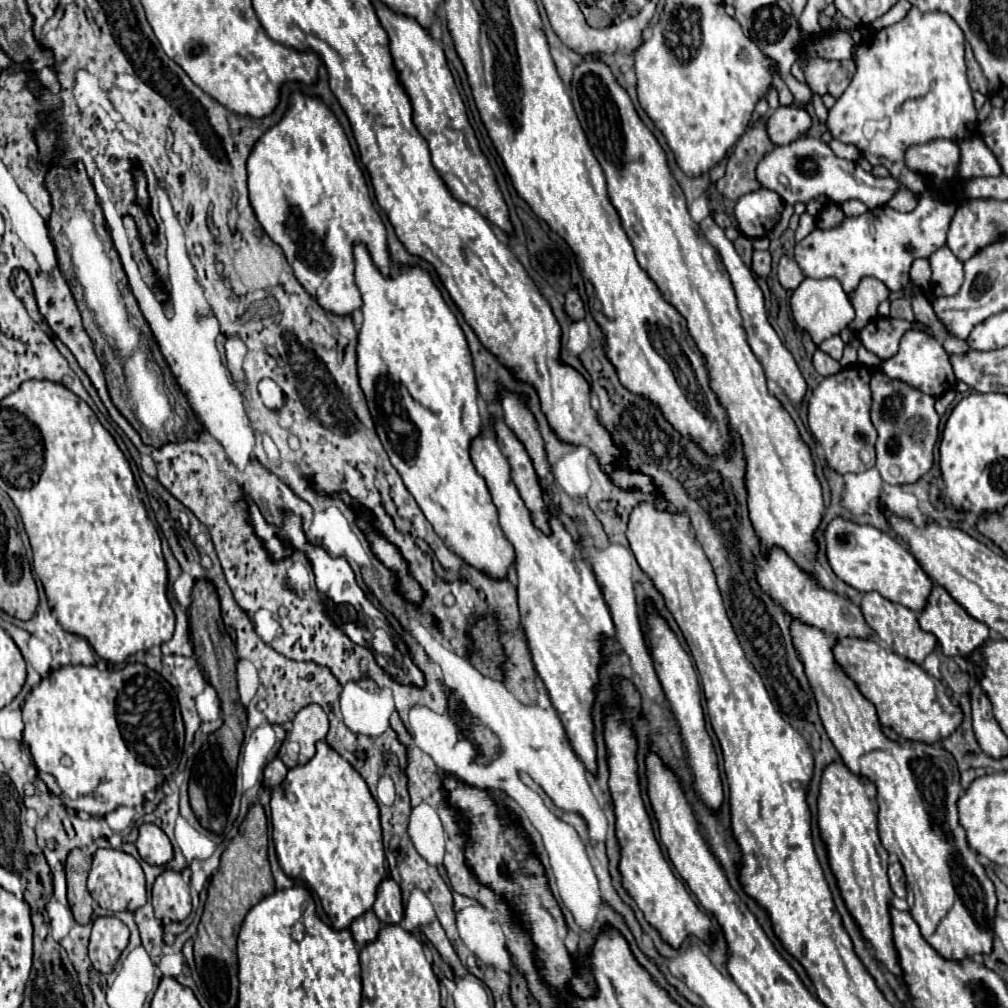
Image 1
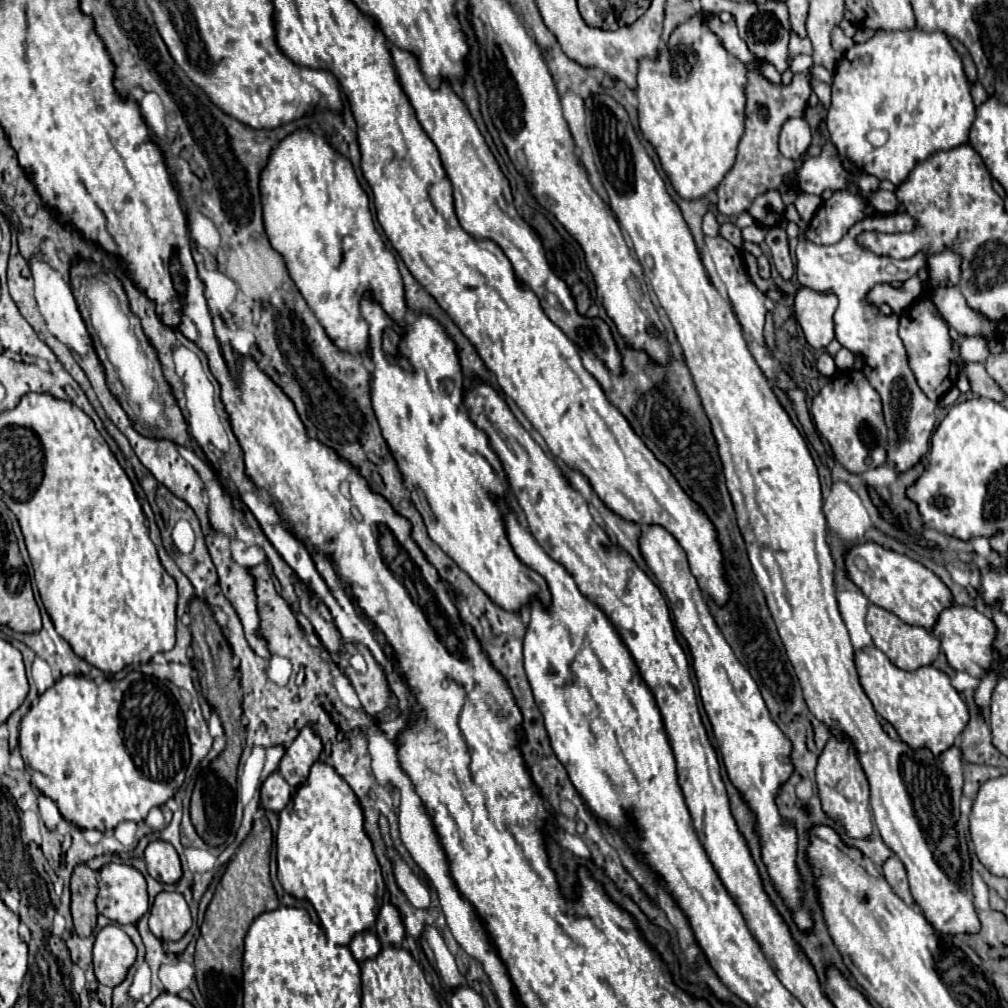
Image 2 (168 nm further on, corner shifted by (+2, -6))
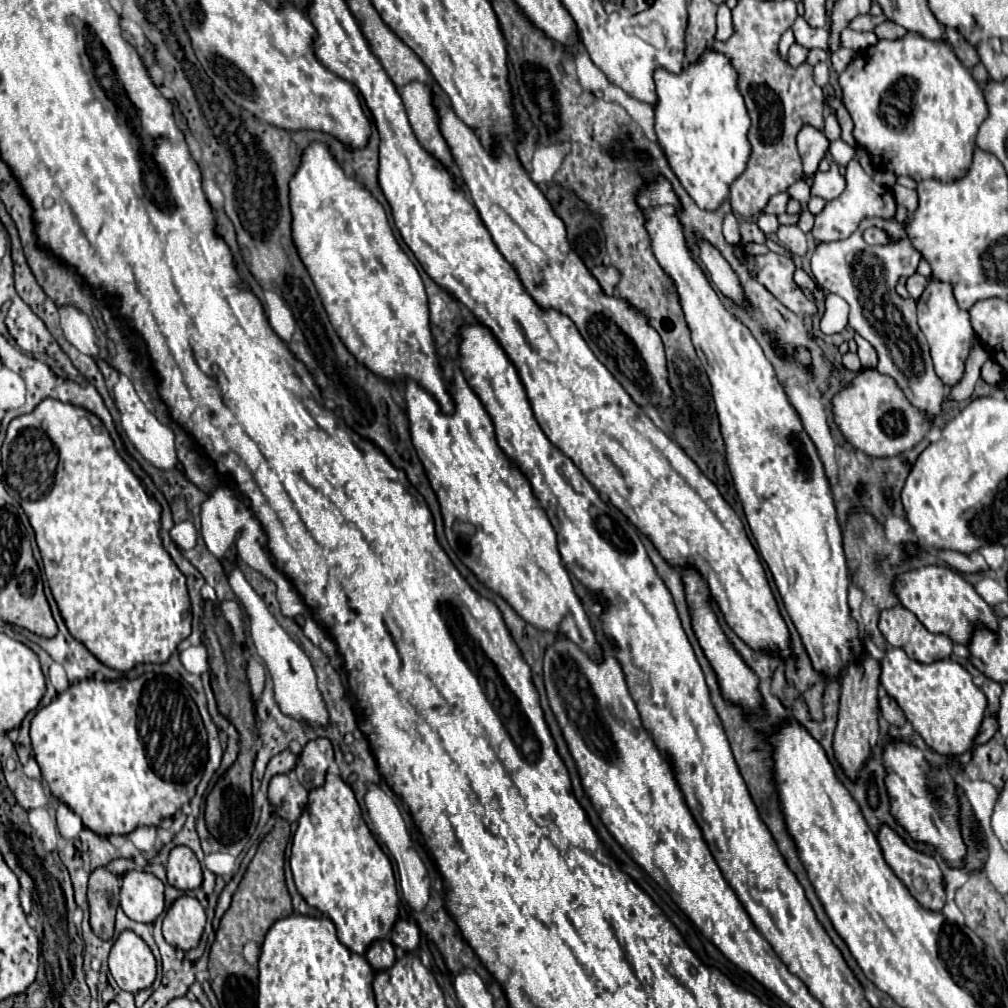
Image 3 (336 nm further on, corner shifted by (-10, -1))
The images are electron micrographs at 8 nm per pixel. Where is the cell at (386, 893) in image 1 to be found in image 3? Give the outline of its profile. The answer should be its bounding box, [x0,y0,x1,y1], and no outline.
[390,920,420,952]

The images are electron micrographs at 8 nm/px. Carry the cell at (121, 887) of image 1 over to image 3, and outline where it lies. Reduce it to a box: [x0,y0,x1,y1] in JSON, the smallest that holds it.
[120,872,164,924]

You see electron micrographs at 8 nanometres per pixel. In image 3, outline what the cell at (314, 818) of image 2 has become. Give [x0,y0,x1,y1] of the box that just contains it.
[290,772,398,956]

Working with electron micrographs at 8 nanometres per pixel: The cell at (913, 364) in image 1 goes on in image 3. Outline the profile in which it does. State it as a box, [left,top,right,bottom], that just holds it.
[918,278,974,386]

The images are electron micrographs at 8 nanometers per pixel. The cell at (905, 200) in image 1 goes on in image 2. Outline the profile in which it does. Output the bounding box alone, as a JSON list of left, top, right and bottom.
[870,189,900,215]

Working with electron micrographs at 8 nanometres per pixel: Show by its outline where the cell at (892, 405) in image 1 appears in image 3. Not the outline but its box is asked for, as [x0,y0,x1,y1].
[812,218,946,416]

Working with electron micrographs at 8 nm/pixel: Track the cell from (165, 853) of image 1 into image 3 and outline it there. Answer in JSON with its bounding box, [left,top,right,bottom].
[168,846,202,890]

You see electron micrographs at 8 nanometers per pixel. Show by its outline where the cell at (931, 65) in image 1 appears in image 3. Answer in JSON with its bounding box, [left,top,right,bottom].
[840,32,988,182]

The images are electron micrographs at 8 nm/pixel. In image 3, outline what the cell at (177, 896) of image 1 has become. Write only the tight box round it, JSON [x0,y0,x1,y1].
[164,896,206,952]

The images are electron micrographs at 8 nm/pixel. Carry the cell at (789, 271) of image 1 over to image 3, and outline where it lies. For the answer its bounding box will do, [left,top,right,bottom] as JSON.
[776,224,806,256]

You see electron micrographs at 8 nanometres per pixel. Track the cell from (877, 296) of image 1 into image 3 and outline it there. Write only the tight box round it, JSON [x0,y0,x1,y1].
[906,274,928,300]

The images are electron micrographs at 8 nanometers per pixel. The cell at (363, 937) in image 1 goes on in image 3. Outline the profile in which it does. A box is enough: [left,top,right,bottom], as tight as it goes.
[366,940,396,972]

